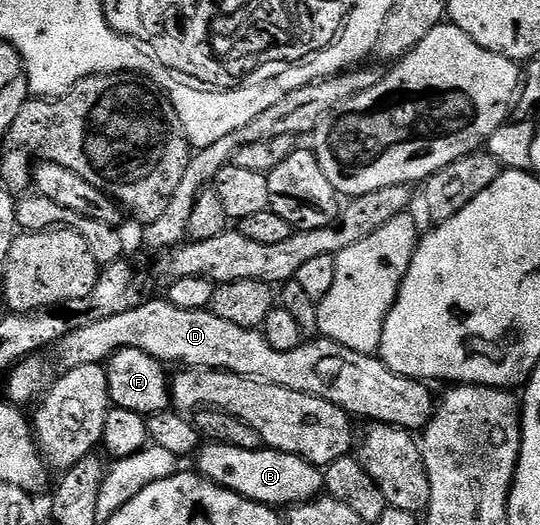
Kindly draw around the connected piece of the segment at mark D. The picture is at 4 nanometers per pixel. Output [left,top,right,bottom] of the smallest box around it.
[59,298,438,434]

